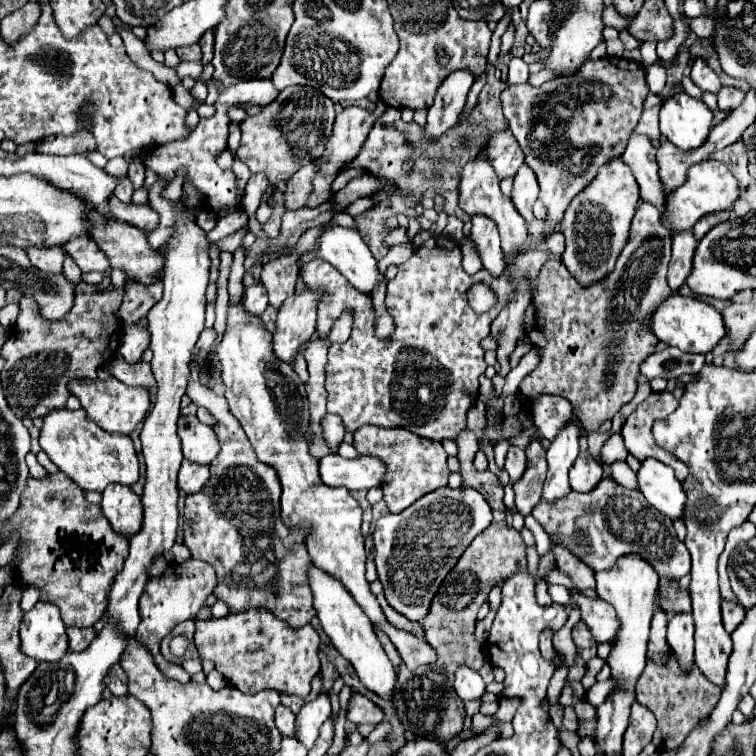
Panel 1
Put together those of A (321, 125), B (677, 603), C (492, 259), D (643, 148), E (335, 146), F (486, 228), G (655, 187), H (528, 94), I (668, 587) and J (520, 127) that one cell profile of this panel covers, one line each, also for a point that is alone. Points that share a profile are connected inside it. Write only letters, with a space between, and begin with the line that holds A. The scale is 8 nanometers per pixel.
A
B I
C F
D G
E
H J

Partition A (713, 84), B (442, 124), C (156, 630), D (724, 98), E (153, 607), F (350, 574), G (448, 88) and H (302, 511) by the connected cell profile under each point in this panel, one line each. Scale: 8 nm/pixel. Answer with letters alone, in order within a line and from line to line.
A
B G
C E
D
F H

